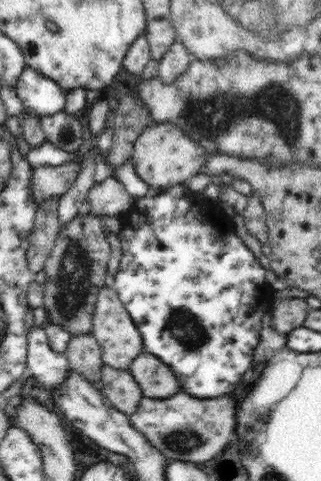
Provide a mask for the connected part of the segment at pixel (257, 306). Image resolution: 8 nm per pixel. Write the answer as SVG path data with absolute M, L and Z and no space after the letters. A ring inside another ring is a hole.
M151 193L147 196L136 198L133 205L125 214L120 215L121 230L118 233L121 242L122 257L119 269L110 279L110 285L131 315L136 328L140 330L143 339L143 351L154 353L161 362L172 369L180 382L181 389L194 398L210 399L219 395L232 394L239 391L239 384L244 377L249 376L254 359L254 349L260 343L262 331L262 317L270 310L273 297L273 287L266 281L266 268L264 268L254 253L244 244L236 234L232 225L231 213L222 205L201 200L196 194L192 197L172 197L165 193Z

